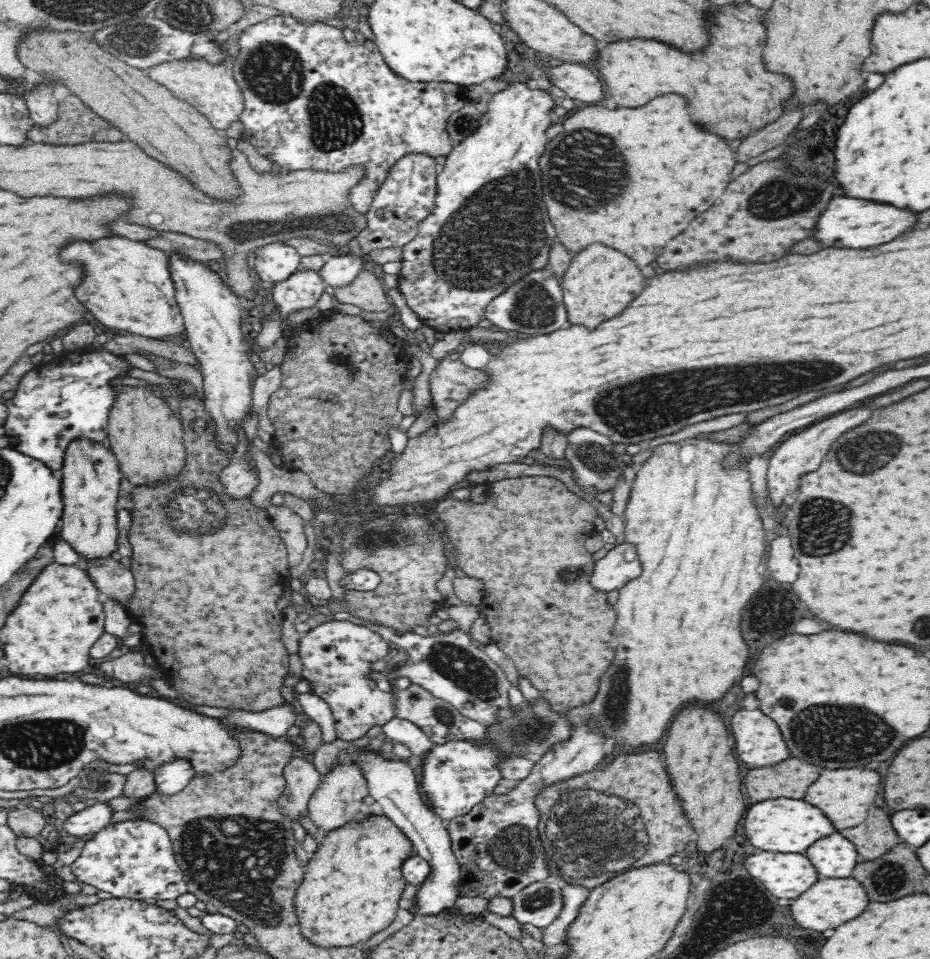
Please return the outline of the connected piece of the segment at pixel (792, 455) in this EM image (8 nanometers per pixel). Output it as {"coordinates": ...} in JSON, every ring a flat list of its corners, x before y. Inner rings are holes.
{"coordinates":[[860,406,860,408,852,408,852,410,845,410,842,413,829,416,824,420,819,420,817,423,810,425,809,427,801,429,797,433,794,433,786,441,780,444,776,453,772,454,772,460,770,460,767,470,767,483,769,488,769,498,772,506,778,509,781,506,782,498,786,494,790,494,792,488,798,486,798,480,802,474,806,472,812,472,820,466,822,458,826,456,828,452,828,446,840,436,844,434,846,430,854,428,854,426,860,426,864,424,866,420,870,418,870,410]]}

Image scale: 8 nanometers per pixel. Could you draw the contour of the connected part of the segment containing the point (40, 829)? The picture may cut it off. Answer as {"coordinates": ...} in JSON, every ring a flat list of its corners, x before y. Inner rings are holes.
{"coordinates":[[27,806,9,809,7,825,22,838,41,838,47,830,45,812]]}

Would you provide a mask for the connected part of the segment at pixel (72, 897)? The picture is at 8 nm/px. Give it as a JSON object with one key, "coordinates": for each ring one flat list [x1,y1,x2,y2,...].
{"coordinates":[[65,894,56,902,38,902,30,908,15,912,11,917,14,920,34,922,36,926,50,927,70,912,86,908,86,906,96,905,99,901,97,895]]}

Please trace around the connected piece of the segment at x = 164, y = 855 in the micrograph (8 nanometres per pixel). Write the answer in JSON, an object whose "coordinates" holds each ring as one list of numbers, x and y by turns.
{"coordinates":[[146,819,126,820,108,825,85,842,78,858,71,864,78,881,96,887,98,891,109,892,120,899,174,900,188,892,183,871,175,859,175,852,168,833,159,824]]}

